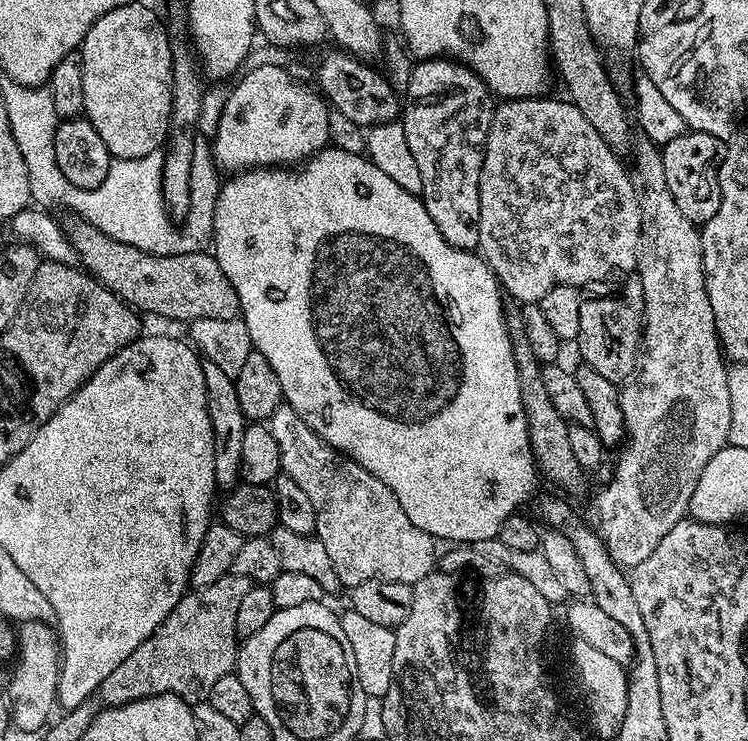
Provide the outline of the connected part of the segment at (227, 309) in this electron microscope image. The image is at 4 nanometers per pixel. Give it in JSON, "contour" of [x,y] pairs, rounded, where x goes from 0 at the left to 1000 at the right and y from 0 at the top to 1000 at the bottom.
{"contour":[[[91,289],[87,293],[83,306],[106,355],[178,417],[189,422],[205,421],[225,432],[246,432],[245,435],[270,429],[314,432],[322,425],[318,391],[313,391],[307,375],[302,375],[297,359],[291,359],[282,339],[207,345],[205,340],[191,340],[176,329],[158,327],[136,316],[136,310],[116,302],[106,291]]]}

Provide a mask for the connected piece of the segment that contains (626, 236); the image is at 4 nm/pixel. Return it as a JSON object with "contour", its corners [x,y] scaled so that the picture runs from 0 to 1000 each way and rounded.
{"contour":[[[713,132],[710,135],[674,135],[662,142],[658,154],[658,169],[650,186],[647,198],[647,217],[644,219],[644,240],[642,242],[642,312],[640,339],[644,341],[652,358],[658,362],[663,377],[668,379],[668,387],[679,394],[687,404],[695,405],[697,412],[721,410],[722,404],[741,391],[747,383],[767,383],[782,386],[790,378],[807,378],[825,362],[829,367],[852,366],[856,355],[856,317],[858,316],[858,289],[850,252],[845,248],[841,228],[834,228],[836,217],[822,211],[805,192],[805,181],[783,165],[783,154],[773,148],[758,134],[733,135],[734,132]]]}

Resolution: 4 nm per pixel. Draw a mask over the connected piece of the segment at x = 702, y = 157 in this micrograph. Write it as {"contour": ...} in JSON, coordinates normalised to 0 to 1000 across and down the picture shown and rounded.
{"contour":[[[916,175],[901,192],[886,196],[882,212],[890,229],[890,251],[906,273],[906,283],[917,289],[926,302],[940,305],[960,289],[963,277],[963,225],[968,217],[969,190],[955,186],[955,181]]]}

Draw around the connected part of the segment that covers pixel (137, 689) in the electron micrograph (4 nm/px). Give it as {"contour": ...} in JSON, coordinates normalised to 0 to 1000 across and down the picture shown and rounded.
{"contour":[[[306,775],[294,777],[291,785],[281,785],[281,791],[257,794],[247,799],[246,806],[227,823],[222,839],[174,883],[163,895],[152,903],[136,920],[131,935],[132,943],[139,943],[140,951],[172,950],[184,942],[201,942],[211,937],[233,937],[238,942],[251,946],[261,953],[277,946],[281,930],[291,915],[306,911],[316,900],[316,883],[318,879],[318,860],[316,856],[316,841],[318,839],[318,823],[326,804],[338,794],[338,785],[328,777]]]}

